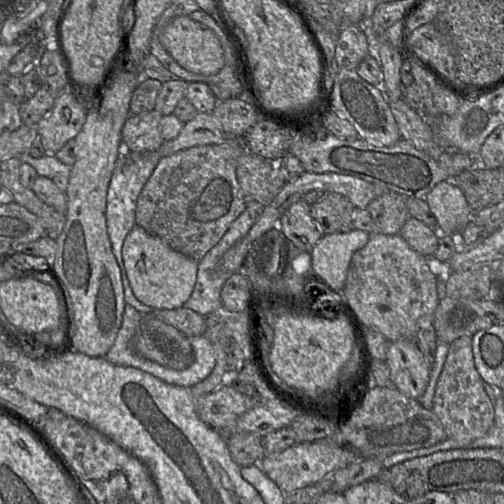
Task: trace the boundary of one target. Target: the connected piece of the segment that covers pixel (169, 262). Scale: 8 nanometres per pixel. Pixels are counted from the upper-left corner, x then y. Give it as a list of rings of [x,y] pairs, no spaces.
[[[135,225],[122,246],[122,258],[133,294],[141,303],[157,310],[183,307],[197,279],[198,262],[168,246],[156,235]]]

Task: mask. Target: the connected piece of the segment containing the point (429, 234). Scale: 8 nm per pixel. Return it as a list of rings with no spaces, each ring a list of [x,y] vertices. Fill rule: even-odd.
[[[409,217],[399,235],[417,253],[431,258],[438,246],[439,232],[422,221]]]

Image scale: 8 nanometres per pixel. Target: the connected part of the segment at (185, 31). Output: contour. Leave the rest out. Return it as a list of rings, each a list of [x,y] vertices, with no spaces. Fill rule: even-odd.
[[[189,16],[174,18],[159,32],[159,41],[172,58],[185,70],[198,75],[217,74],[225,65],[224,50],[215,33]]]

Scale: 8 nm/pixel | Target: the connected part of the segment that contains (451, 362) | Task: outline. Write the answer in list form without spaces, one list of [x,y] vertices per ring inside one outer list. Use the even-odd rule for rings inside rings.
[[[462,336],[451,344],[438,379],[432,411],[440,419],[446,438],[472,441],[485,435],[494,423],[494,404],[484,389],[484,380],[474,362],[472,337]]]

